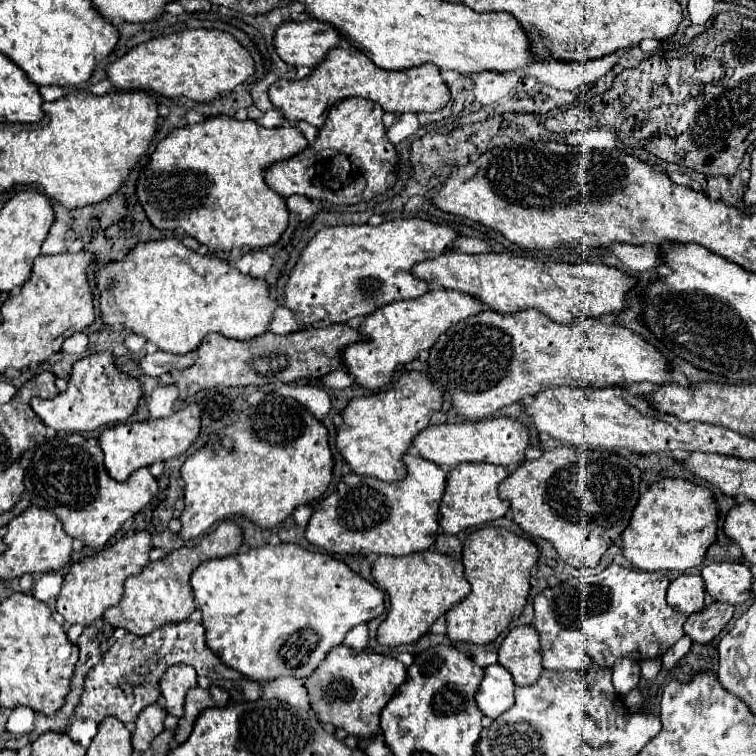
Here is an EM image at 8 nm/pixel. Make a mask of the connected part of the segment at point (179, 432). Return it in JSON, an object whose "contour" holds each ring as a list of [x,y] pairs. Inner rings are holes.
{"contour":[[[190,403],[164,419],[146,419],[134,423],[128,421],[104,429],[98,443],[104,451],[104,463],[110,477],[116,481],[126,481],[140,467],[150,467],[154,461],[166,461],[186,453],[188,447],[198,439],[200,417],[202,409],[196,403]]]}

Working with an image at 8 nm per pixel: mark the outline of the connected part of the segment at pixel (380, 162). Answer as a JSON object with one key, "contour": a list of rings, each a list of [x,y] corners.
{"contour":[[[356,97],[336,103],[314,145],[266,171],[268,187],[282,197],[304,195],[336,205],[356,205],[386,193],[398,181],[398,153],[386,137],[382,115],[382,107],[368,99]]]}

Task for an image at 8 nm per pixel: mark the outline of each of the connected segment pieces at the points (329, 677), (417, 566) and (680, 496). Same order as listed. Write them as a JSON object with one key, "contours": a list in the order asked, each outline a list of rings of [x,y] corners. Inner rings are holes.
{"contours":[[[[338,645],[326,655],[316,671],[304,679],[304,687],[310,697],[310,707],[320,723],[334,725],[336,729],[344,729],[348,735],[366,739],[378,733],[380,711],[394,695],[398,695],[404,681],[406,667],[398,659]]],[[[424,551],[408,557],[380,555],[372,565],[372,575],[390,601],[390,611],[378,627],[378,643],[386,647],[416,643],[430,631],[430,625],[440,615],[458,605],[470,593],[470,583],[464,577],[462,563],[438,551]]],[[[662,479],[640,497],[634,517],[626,531],[622,533],[622,551],[624,557],[642,571],[686,571],[702,563],[706,549],[716,541],[716,531],[718,531],[718,509],[714,495],[692,481],[686,479]]]]}

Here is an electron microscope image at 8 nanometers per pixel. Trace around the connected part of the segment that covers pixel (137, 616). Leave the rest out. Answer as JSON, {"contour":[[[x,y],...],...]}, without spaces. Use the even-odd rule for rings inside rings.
{"contour":[[[222,521],[198,545],[182,547],[178,551],[172,551],[164,559],[152,561],[150,565],[146,565],[146,569],[140,575],[126,579],[124,597],[116,607],[110,607],[104,613],[106,621],[114,627],[124,627],[126,631],[140,637],[140,635],[154,631],[158,625],[162,625],[162,621],[184,621],[184,619],[188,619],[188,615],[196,609],[192,587],[190,587],[192,571],[208,559],[226,557],[226,555],[236,553],[242,543],[244,543],[242,529],[234,521]]]}

